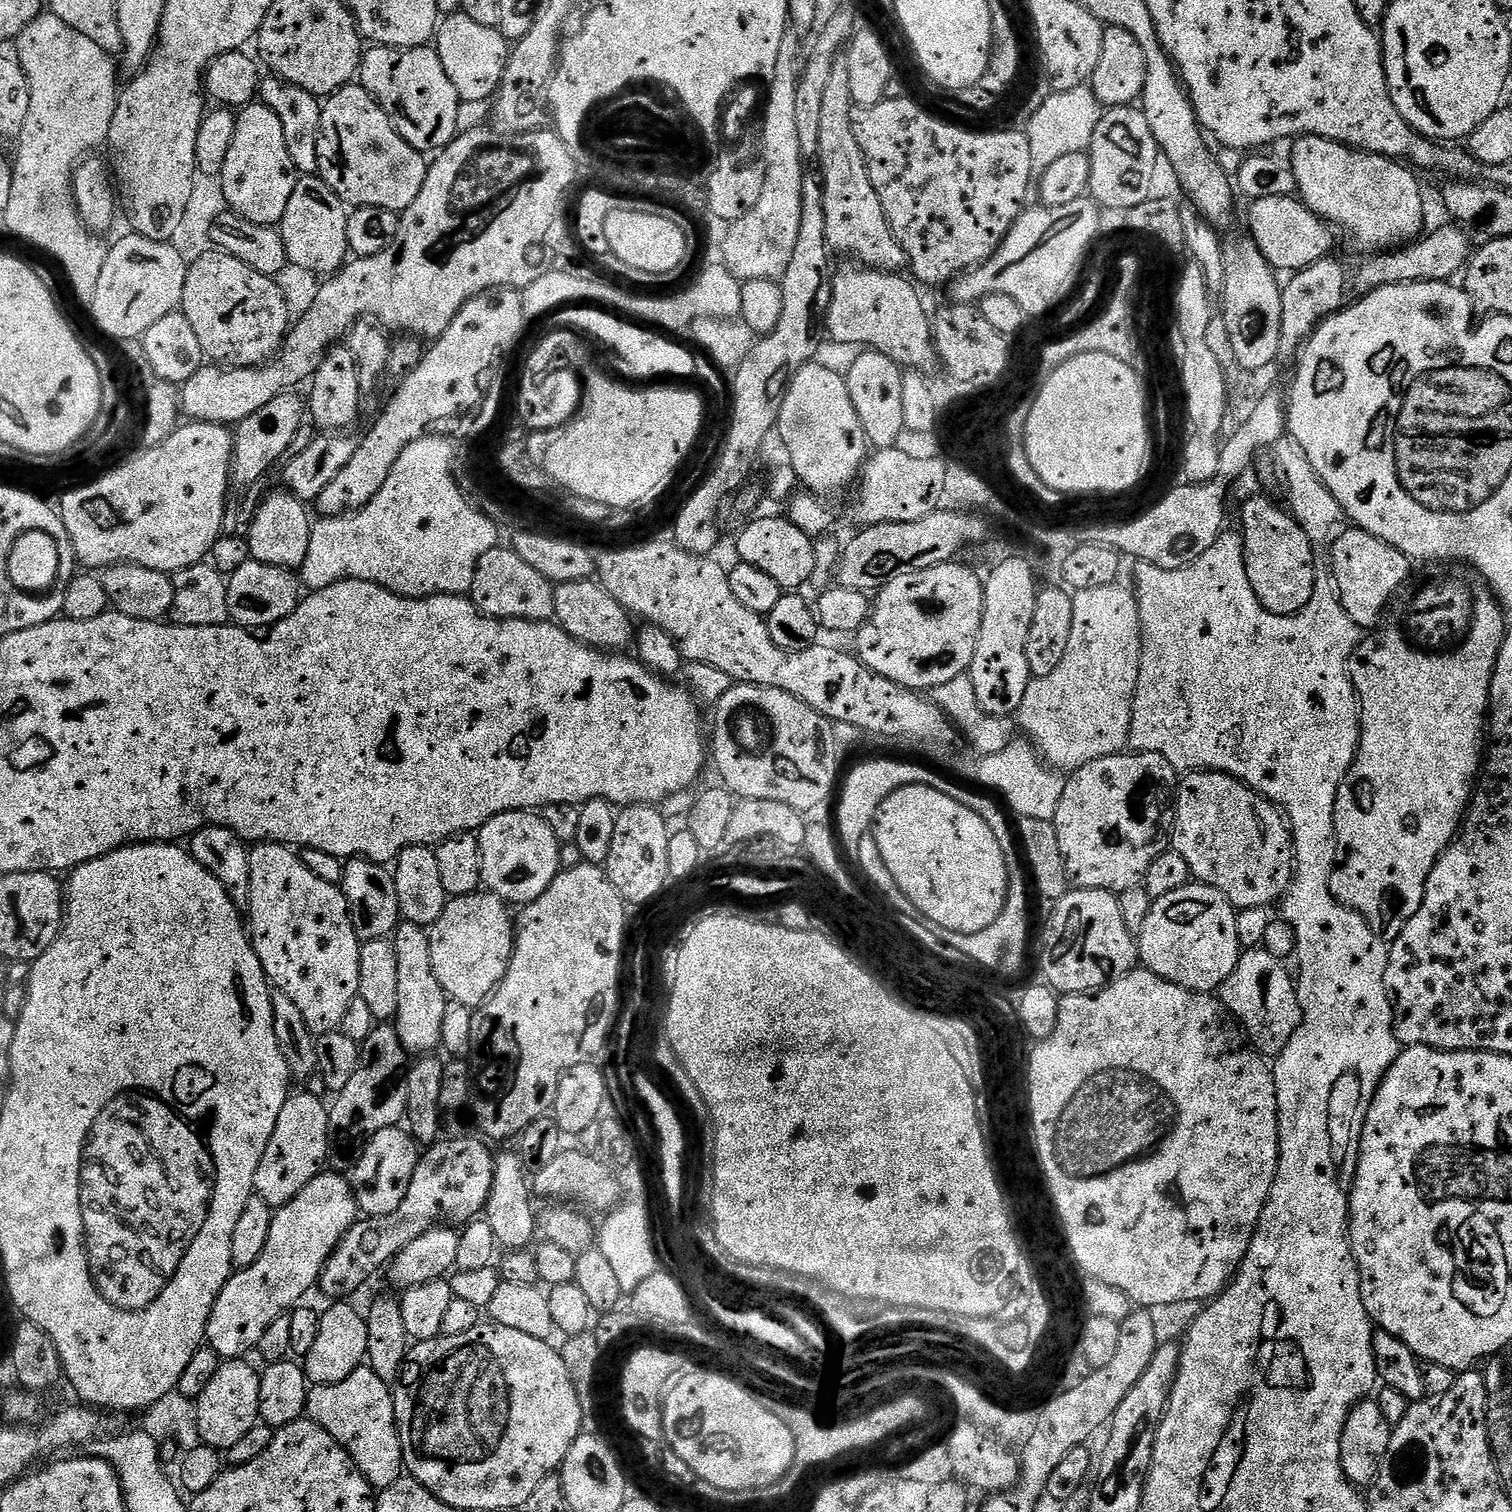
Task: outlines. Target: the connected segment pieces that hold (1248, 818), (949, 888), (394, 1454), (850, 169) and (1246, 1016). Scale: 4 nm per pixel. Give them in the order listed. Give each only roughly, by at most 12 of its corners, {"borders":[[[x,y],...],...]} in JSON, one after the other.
{"borders":[[[1225,772],[1179,781],[1170,848],[1237,910],[1288,891],[1281,809]],[[930,786],[871,834],[929,925],[994,926],[1010,869],[994,830]],[[361,1366],[308,1389],[313,1420],[373,1489],[405,1475],[394,1392]],[[850,70],[822,94],[828,246],[899,273],[906,257],[854,138]],[[1264,946],[1245,951],[1219,999],[1265,1058],[1300,1025],[1297,981]]]}

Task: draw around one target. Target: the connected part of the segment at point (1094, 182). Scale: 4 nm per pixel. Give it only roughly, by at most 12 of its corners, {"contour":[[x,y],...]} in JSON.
{"contour":[[1139,107],[1094,130],[1088,192],[1101,209],[1149,200],[1161,151]]}

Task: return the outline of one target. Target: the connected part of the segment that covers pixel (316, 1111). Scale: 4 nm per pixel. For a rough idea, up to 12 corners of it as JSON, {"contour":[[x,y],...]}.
{"contour":[[289,1095],[254,1174],[274,1210],[328,1159],[328,1108]]}

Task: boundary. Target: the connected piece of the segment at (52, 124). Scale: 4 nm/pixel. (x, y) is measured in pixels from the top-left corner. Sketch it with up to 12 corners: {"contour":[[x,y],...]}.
{"contour":[[53,14],[14,41],[30,86],[8,228],[91,306],[109,245],[72,174],[108,143],[112,54]]}

